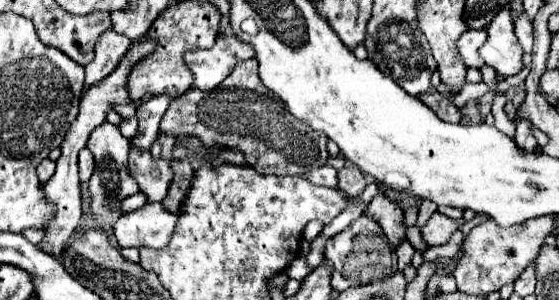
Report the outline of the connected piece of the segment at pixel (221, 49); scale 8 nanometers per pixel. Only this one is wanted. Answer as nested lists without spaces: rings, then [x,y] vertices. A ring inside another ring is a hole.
[[[227,31],[217,37],[211,49],[187,51],[185,63],[195,77],[193,87],[201,91],[211,91],[233,71],[233,67],[239,61],[251,57],[253,57],[253,49],[241,43],[231,31]]]

